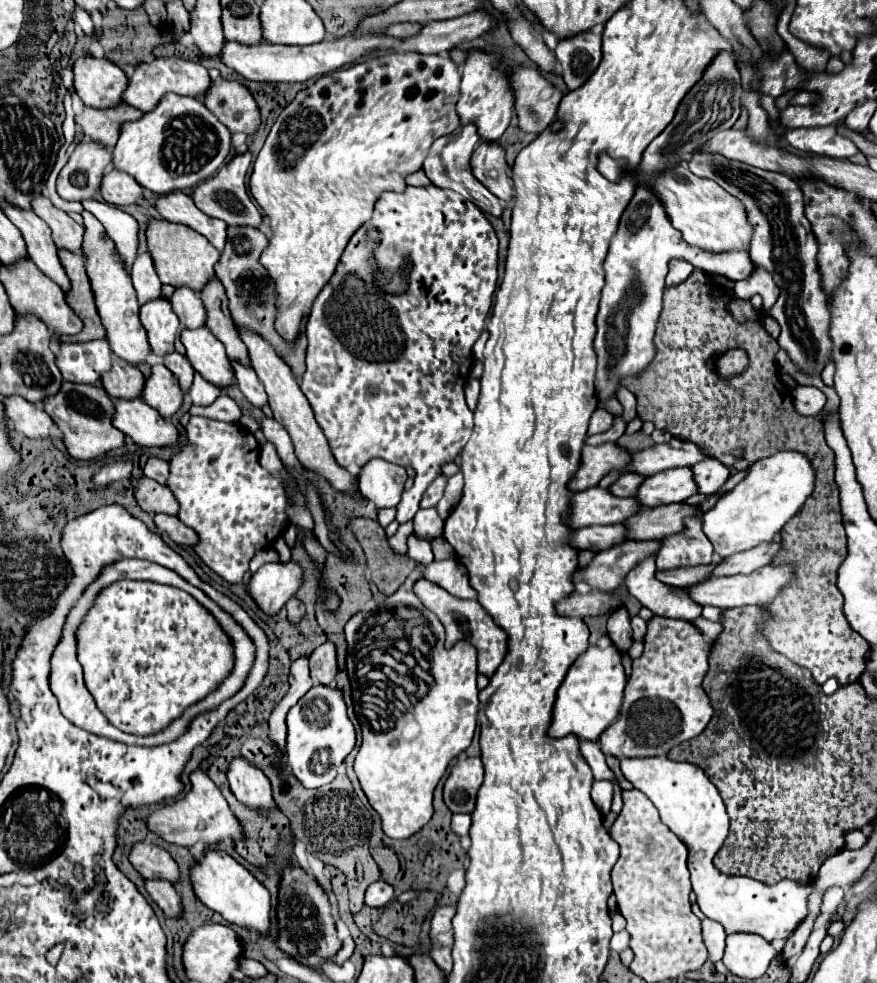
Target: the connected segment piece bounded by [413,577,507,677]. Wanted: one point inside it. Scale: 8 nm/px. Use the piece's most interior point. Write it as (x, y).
(463, 619)

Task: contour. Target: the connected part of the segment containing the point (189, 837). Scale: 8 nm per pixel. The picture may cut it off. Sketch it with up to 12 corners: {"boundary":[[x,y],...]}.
{"boundary":[[199,769],[181,801],[147,827],[193,847],[245,839],[219,787]]}

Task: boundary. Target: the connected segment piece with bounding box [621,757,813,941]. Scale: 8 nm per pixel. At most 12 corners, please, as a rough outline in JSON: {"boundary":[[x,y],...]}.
{"boundary":[[621,759],[689,849],[697,905],[727,933],[787,939],[813,885],[729,877],[719,789],[693,763]]}

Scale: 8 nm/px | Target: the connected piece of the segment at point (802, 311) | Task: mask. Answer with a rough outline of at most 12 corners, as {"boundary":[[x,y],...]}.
{"boundary":[[703,149],[689,169],[741,199],[769,315],[801,373],[831,361],[817,239],[791,177]]}

